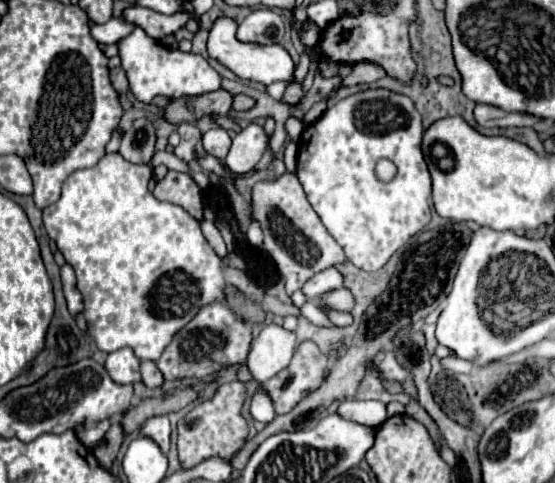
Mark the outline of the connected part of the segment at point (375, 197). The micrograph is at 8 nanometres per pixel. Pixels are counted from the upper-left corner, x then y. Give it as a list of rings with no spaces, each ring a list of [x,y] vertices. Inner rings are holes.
[[[380,88],[364,90],[340,100],[310,124],[298,140],[298,180],[324,228],[342,246],[346,258],[356,268],[366,272],[380,270],[400,246],[422,232],[430,222],[430,172],[420,150],[422,132],[422,118],[414,108],[414,102],[408,96]],[[382,158],[394,162],[398,168],[390,182],[376,178],[374,168]]]

